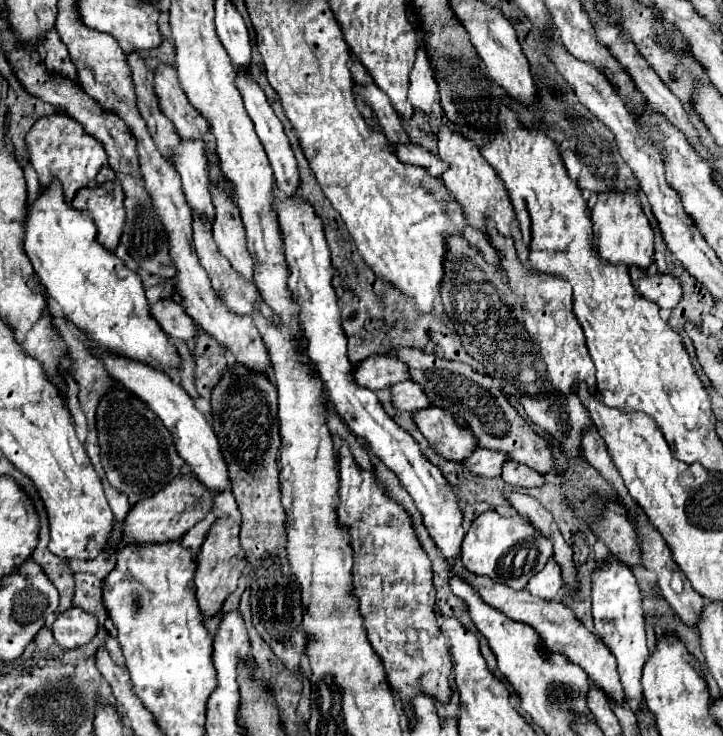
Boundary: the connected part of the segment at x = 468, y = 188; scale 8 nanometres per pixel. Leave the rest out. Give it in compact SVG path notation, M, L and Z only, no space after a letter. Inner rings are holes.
M440 126L438 156L440 156L440 160L444 160L448 164L448 170L442 174L442 180L444 180L446 188L454 194L458 204L464 208L464 212L468 216L468 224L484 230L484 216L490 216L496 222L496 228L502 236L514 236L514 245L518 255L522 252L529 253L529 248L525 246L522 234L520 234L520 224L516 220L514 206L510 202L506 186L504 186L502 178L498 176L498 172L484 160L484 156L480 154L480 148L472 140L468 140L460 132L456 132L454 128Z

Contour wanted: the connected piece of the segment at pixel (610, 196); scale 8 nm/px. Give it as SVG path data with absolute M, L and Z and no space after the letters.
M602 192L592 208L594 246L598 254L612 264L648 268L654 256L654 230L632 192Z

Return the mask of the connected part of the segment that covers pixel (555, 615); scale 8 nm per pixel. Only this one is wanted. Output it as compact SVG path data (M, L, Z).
M456 562L452 570L456 574L460 574L464 580L468 580L480 592L480 596L484 596L482 600L486 604L494 606L496 610L504 612L508 618L512 618L516 622L524 622L524 624L532 626L540 634L540 638L546 642L546 648L550 648L550 652L562 652L570 662L584 668L584 672L590 676L590 680L594 680L600 688L604 688L614 704L618 704L618 706L626 704L626 694L624 694L624 688L620 684L614 654L608 650L608 646L600 638L596 638L582 624L582 620L574 614L572 608L568 608L564 602L558 602L558 600L544 600L544 598L532 596L528 590L514 590L506 584L492 582L486 576L474 576L462 566L462 562Z

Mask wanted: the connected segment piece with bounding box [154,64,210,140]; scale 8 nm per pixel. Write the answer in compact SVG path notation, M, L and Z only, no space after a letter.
M160 64L154 72L154 92L158 96L160 110L172 120L176 132L180 138L196 140L202 138L202 134L210 132L210 126L202 118L200 112L194 112L190 108L190 102L186 100L186 94L182 92L176 68L168 64Z

